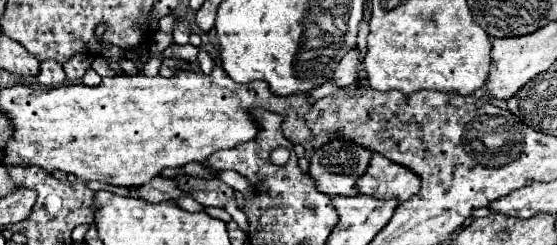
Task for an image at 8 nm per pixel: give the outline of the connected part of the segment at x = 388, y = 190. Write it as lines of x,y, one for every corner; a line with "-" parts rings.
372,154
366,174
358,178
358,192
378,200
404,202
418,194
420,178
412,170
390,162
382,154

